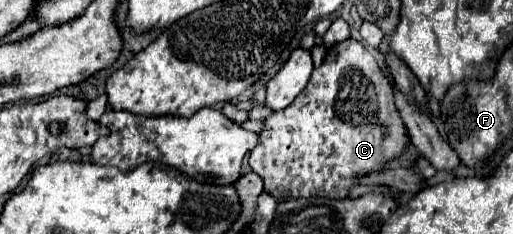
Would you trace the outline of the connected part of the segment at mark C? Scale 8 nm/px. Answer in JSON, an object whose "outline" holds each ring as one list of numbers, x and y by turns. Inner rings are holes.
{"outline":[[346,39,342,43,336,43,334,47,328,49,326,53,326,59,320,67,316,67,312,71,312,77,308,81,308,85,304,87,304,91,286,107,286,109,280,109,280,111,272,111,266,121,264,121,264,127,260,131,260,143,250,151,250,167,254,173,258,173,262,179,264,179,264,189,266,191,272,191,272,195,276,195,276,199,292,199,292,197,330,197,330,199,344,199,348,197,348,191,350,187,354,185,354,177,360,175,360,173,368,173,368,171,376,171,384,161,392,159,392,157,398,157,406,147,406,135,404,135,404,123,396,111,396,105,394,105,394,91,388,83,388,79,384,77,378,61,372,57,372,53,356,39]]}

